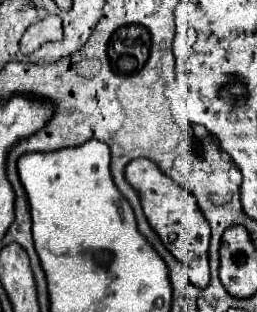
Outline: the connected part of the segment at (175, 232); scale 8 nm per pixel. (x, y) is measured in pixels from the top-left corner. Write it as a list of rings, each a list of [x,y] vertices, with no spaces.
[[[134,159],[126,167],[126,181],[140,193],[144,215],[146,215],[150,227],[162,239],[164,247],[190,269],[190,281],[198,289],[204,289],[210,281],[210,271],[208,271],[210,225],[204,219],[194,195],[190,191],[182,189],[180,185],[176,185],[150,159]]]

